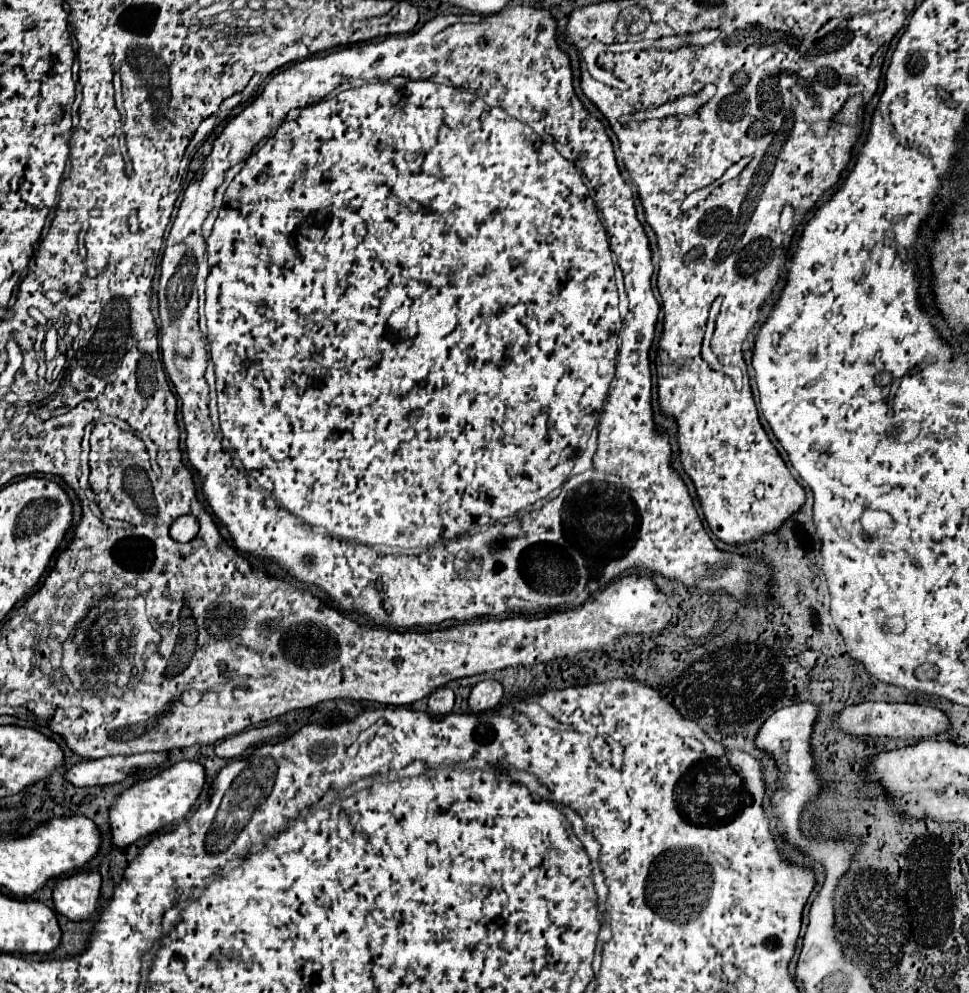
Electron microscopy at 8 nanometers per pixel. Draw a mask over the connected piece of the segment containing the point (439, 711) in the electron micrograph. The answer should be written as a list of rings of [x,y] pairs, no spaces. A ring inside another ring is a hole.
[[[436,689],[430,695],[428,707],[430,707],[430,711],[434,715],[446,715],[446,713],[450,713],[450,709],[452,709],[452,695],[450,693],[452,691],[448,691],[448,689]]]

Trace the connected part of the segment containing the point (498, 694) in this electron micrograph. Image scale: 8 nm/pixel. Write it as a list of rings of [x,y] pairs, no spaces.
[[[486,680],[478,683],[468,699],[469,709],[473,713],[496,708],[502,699],[502,685],[498,681]]]

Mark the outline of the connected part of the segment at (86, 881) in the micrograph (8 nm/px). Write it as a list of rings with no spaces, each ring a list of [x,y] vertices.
[[[78,871],[58,879],[52,889],[56,911],[72,921],[90,917],[98,905],[100,883],[102,879],[98,871]]]

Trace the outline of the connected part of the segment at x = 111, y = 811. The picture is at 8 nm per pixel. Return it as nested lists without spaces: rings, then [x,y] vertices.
[[[178,761],[150,779],[138,781],[126,791],[120,793],[108,807],[108,827],[112,835],[112,845],[126,847],[142,837],[152,835],[154,831],[182,819],[192,809],[194,801],[198,799],[204,787],[204,769],[192,761]]]

